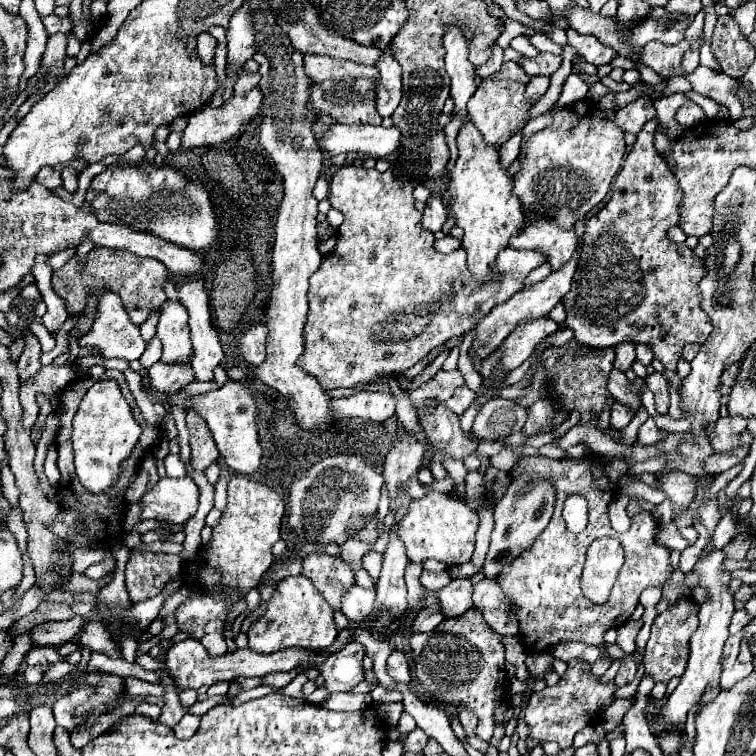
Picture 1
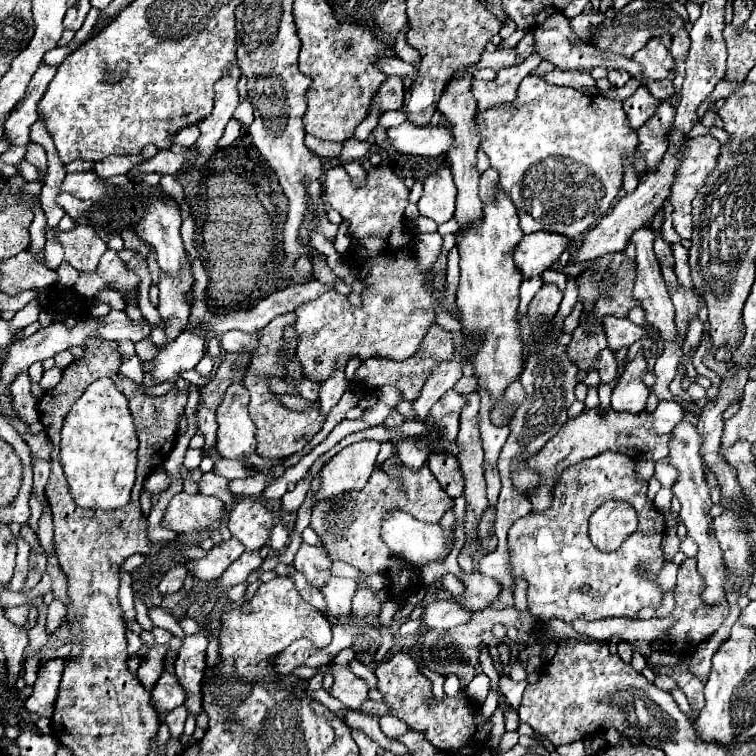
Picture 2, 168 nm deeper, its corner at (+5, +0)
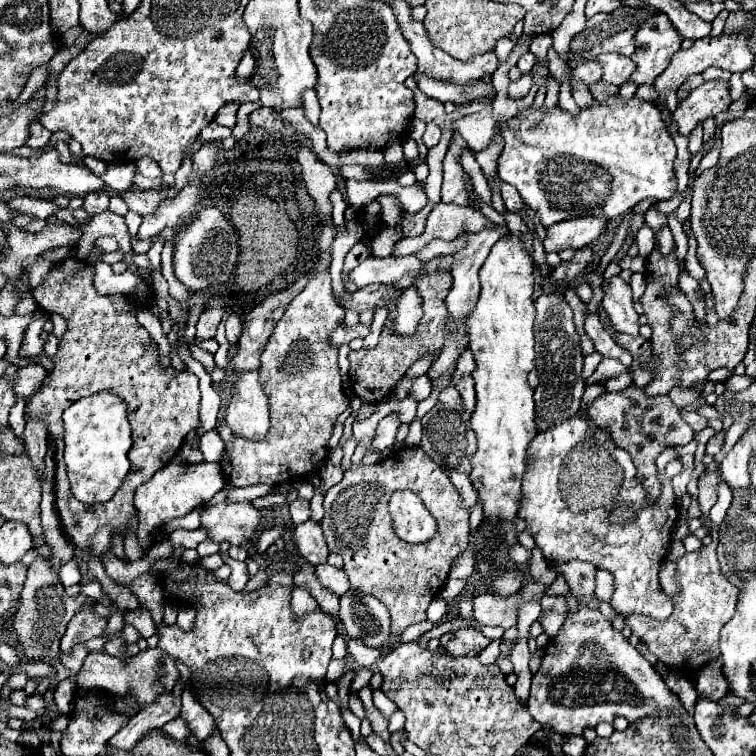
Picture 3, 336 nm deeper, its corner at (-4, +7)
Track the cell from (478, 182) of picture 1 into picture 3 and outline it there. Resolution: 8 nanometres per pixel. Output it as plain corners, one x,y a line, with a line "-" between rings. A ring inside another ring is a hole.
504,235
504,239
498,239
492,247
486,263
480,269
480,299
468,317
468,331
470,331
470,349
474,353
476,369
472,371
472,377
476,381
476,409
472,413
472,429
476,433
476,453
472,457
472,473
470,481
478,493
478,499
482,501
484,519
478,529
472,531
472,549
476,559
476,573
484,579
500,577
510,567
510,555
508,547
518,543
518,531
514,527
514,519
518,517
518,495
522,477
528,469
528,445
536,437
536,421
534,421
534,399
532,399
532,387
528,385
528,373
536,367
534,361
534,277
532,277
532,259
528,251
522,245
520,237

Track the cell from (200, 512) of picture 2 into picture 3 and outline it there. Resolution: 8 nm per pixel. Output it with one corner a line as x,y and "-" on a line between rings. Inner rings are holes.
250,501
218,503
214,507
206,505
206,511
200,519
212,541
242,545
244,541
256,539
262,523
262,513

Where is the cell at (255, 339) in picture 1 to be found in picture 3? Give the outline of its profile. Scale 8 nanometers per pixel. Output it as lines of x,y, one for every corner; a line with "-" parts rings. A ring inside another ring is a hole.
232,313
226,321
224,321
224,327
226,327
226,339
236,345
240,335
242,335
242,317
238,313

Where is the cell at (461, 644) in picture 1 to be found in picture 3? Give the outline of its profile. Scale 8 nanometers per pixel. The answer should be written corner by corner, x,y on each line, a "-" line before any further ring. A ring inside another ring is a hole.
466,627
466,629
444,633
440,637
440,645
442,645
442,649
450,651
450,655
464,657
464,655
478,655
484,647
490,645
490,639
484,637
480,631

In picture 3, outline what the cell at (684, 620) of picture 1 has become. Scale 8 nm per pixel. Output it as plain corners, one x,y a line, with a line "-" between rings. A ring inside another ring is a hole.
706,665
700,675
698,675
698,681
696,681
696,689
698,689
698,695
700,697
706,697
706,699
714,699
714,701
720,701
724,699
726,695
730,695
730,687
726,685
726,677
722,673
722,667
712,667
712,665

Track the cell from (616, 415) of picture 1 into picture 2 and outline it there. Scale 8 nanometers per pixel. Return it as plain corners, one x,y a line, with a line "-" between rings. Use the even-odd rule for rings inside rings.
637,354
633,362
625,366
623,376
611,394
611,408
621,412
641,412
645,410
645,402
649,396
649,388
643,384
643,374
647,372
647,364
643,354

